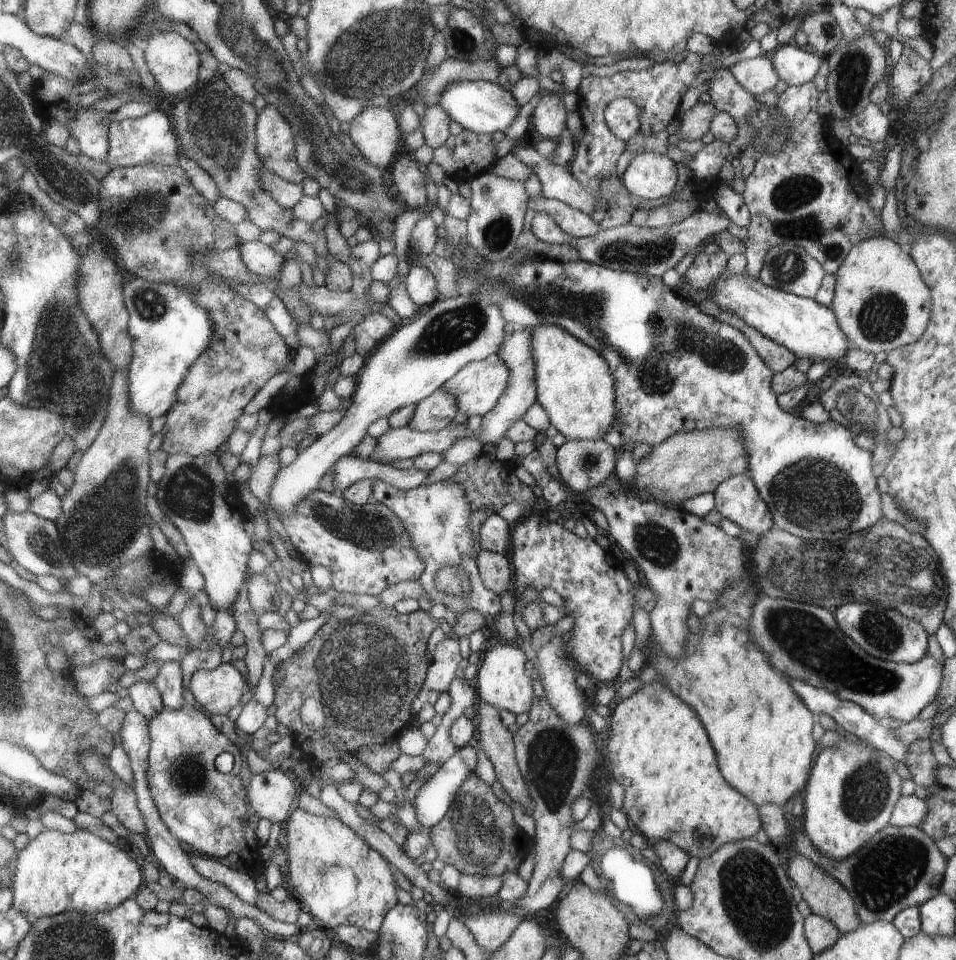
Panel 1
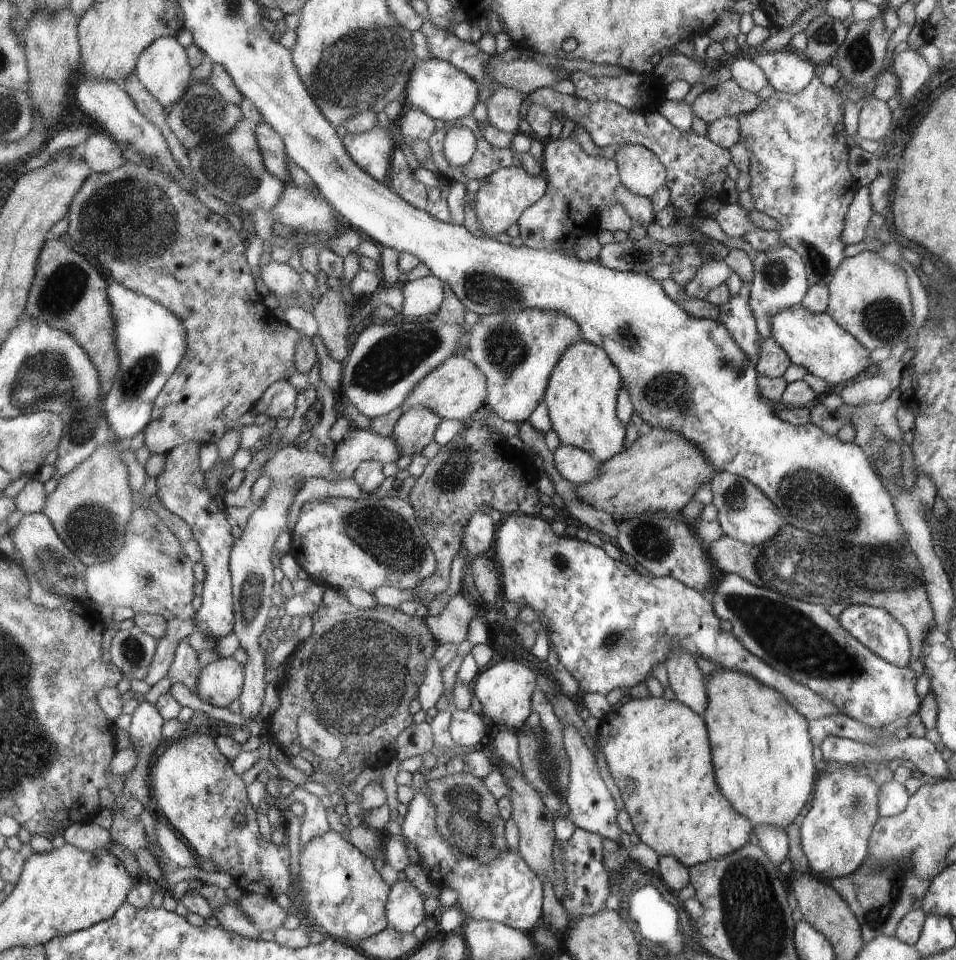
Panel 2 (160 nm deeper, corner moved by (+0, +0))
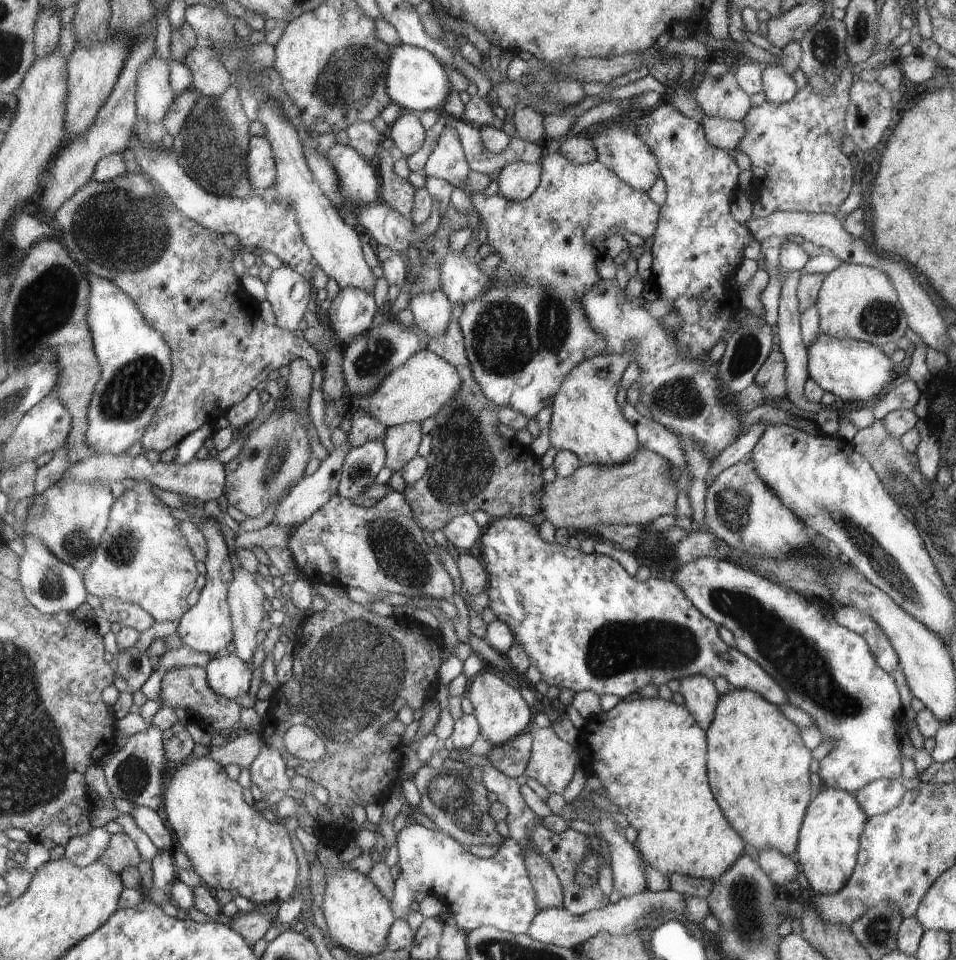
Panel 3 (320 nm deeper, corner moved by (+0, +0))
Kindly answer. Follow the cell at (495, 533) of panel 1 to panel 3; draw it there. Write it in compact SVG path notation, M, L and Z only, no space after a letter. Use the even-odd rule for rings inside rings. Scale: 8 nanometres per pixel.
M464 513L456 517L443 530L450 547L456 553L469 552L469 550L483 536L484 528L480 528L472 513Z

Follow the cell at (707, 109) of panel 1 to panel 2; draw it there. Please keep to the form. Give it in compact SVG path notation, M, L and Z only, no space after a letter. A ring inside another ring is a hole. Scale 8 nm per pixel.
M732 78L719 82L711 89L705 88L692 102L691 109L694 116L708 124L724 117L737 117L750 112L760 101L756 93L740 88Z

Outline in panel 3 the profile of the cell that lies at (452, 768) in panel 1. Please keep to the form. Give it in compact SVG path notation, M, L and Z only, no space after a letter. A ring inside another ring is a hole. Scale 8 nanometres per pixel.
M408 820L406 827L398 833L394 846L398 850L400 858L398 866L402 870L400 878L395 881L392 894L392 908L397 919L406 920L404 916L410 912L410 904L412 904L416 890L440 894L449 906L451 920L465 934L485 925L494 926L502 932L514 935L526 934L530 930L534 918L540 912L536 906L534 886L528 878L528 870L523 862L522 846L514 838L509 837L492 858L485 860L468 852L456 840L442 831L430 830L417 824L414 820Z

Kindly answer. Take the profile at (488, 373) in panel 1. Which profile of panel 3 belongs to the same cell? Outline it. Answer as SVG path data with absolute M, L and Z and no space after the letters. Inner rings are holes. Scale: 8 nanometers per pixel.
M426 349L414 354L405 365L390 374L390 378L378 386L374 396L357 403L384 426L401 426L410 422L422 423L441 413L450 402L454 402L454 398L458 398L458 390L462 390L462 376L457 367Z

